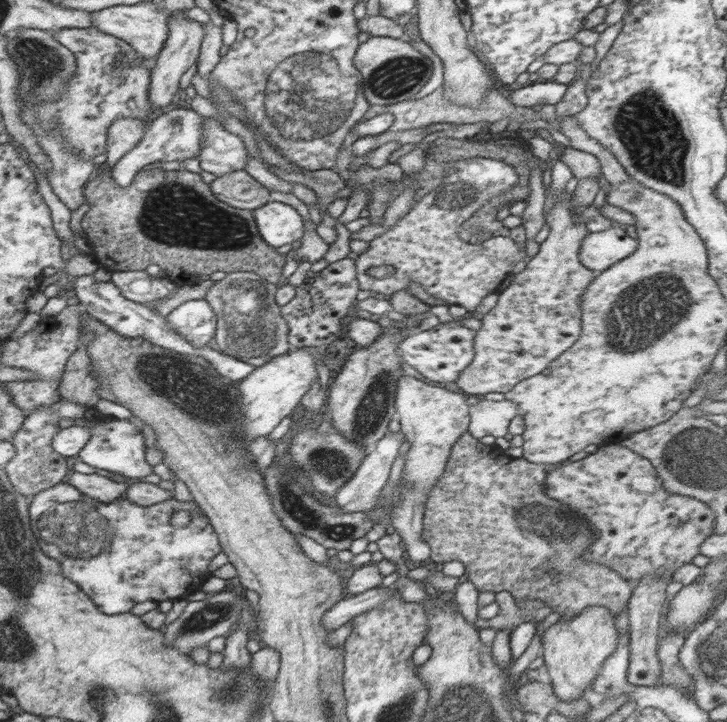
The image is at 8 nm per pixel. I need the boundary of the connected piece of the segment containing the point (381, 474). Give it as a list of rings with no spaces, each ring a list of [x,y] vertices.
[[[400,430],[395,435],[386,433],[380,442],[376,443],[370,449],[366,460],[360,464],[360,468],[355,474],[355,477],[342,485],[336,494],[336,504],[340,512],[348,514],[348,512],[364,511],[370,513],[377,508],[378,497],[383,487],[388,481],[390,471],[395,459],[398,456],[400,446],[405,442],[405,434]]]

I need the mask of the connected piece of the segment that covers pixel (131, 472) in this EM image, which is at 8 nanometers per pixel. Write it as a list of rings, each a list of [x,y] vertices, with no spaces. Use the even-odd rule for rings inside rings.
[[[100,416],[95,421],[89,421],[85,427],[91,435],[88,444],[82,447],[78,457],[88,466],[118,473],[128,479],[142,479],[154,474],[154,466],[148,464],[145,459],[147,439],[142,434],[140,424],[141,422],[133,416],[124,420]]]

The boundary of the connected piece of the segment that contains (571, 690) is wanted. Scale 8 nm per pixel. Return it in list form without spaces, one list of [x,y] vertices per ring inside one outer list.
[[[590,606],[568,621],[555,623],[540,637],[544,643],[544,667],[551,678],[558,700],[571,702],[590,687],[603,668],[605,660],[616,650],[619,641],[615,617],[602,606]]]

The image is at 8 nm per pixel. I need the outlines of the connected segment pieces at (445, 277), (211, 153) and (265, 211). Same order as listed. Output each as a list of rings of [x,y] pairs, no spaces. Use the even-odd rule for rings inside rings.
[[[456,182],[456,184],[441,184],[427,191],[419,200],[415,200],[413,207],[407,215],[404,215],[390,230],[383,232],[369,242],[368,251],[360,254],[354,260],[357,279],[362,290],[378,292],[378,294],[394,294],[399,290],[407,290],[412,282],[420,284],[432,298],[440,298],[447,304],[458,304],[472,312],[479,302],[490,293],[497,292],[500,284],[512,274],[512,269],[526,256],[523,248],[519,248],[512,238],[508,236],[495,236],[476,244],[468,243],[459,235],[459,229],[470,220],[471,216],[480,210],[492,198],[496,192],[482,192],[476,184],[470,182]],[[414,208],[422,212],[426,208],[426,214],[414,214]]]
[[[206,118],[203,120],[203,139],[201,140],[201,146],[199,152],[199,166],[206,172],[211,172],[216,177],[234,172],[237,170],[245,170],[245,164],[251,157],[244,147],[244,141],[237,135],[234,135],[226,129],[215,118]]]
[[[270,200],[253,213],[262,240],[274,249],[303,237],[304,220],[291,205]]]

